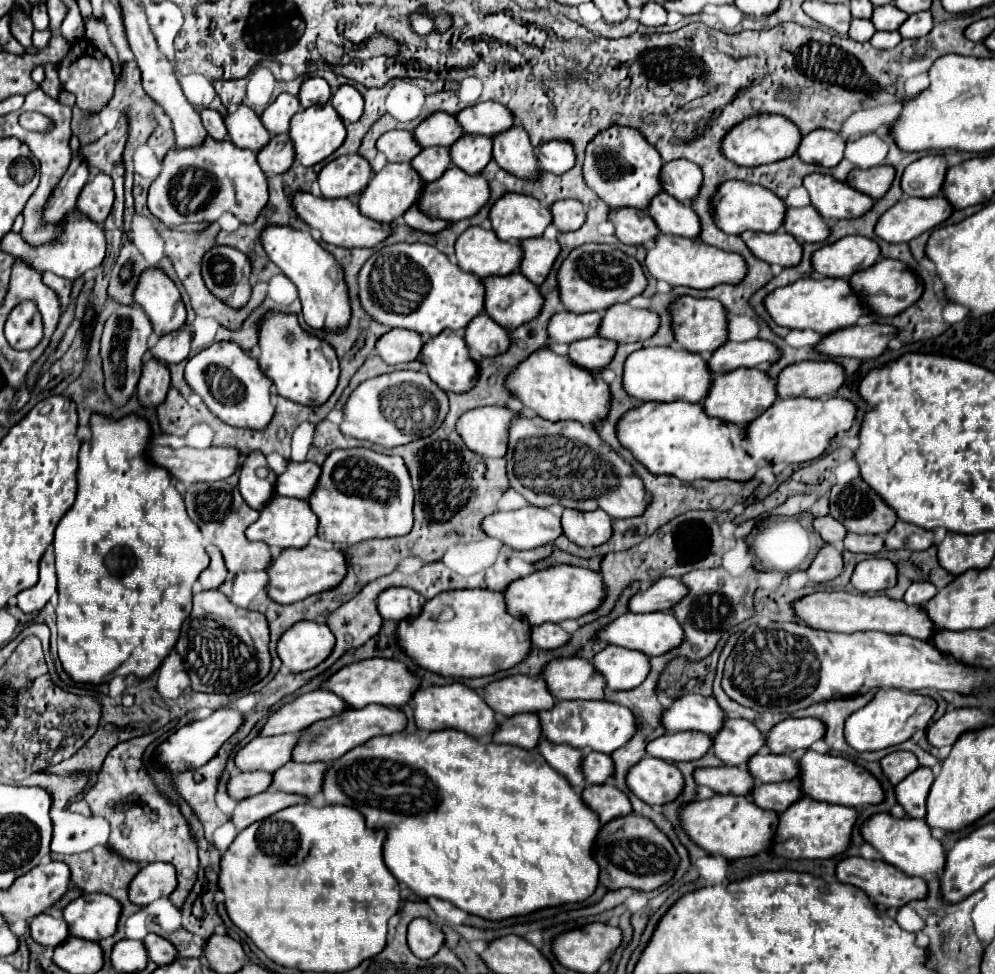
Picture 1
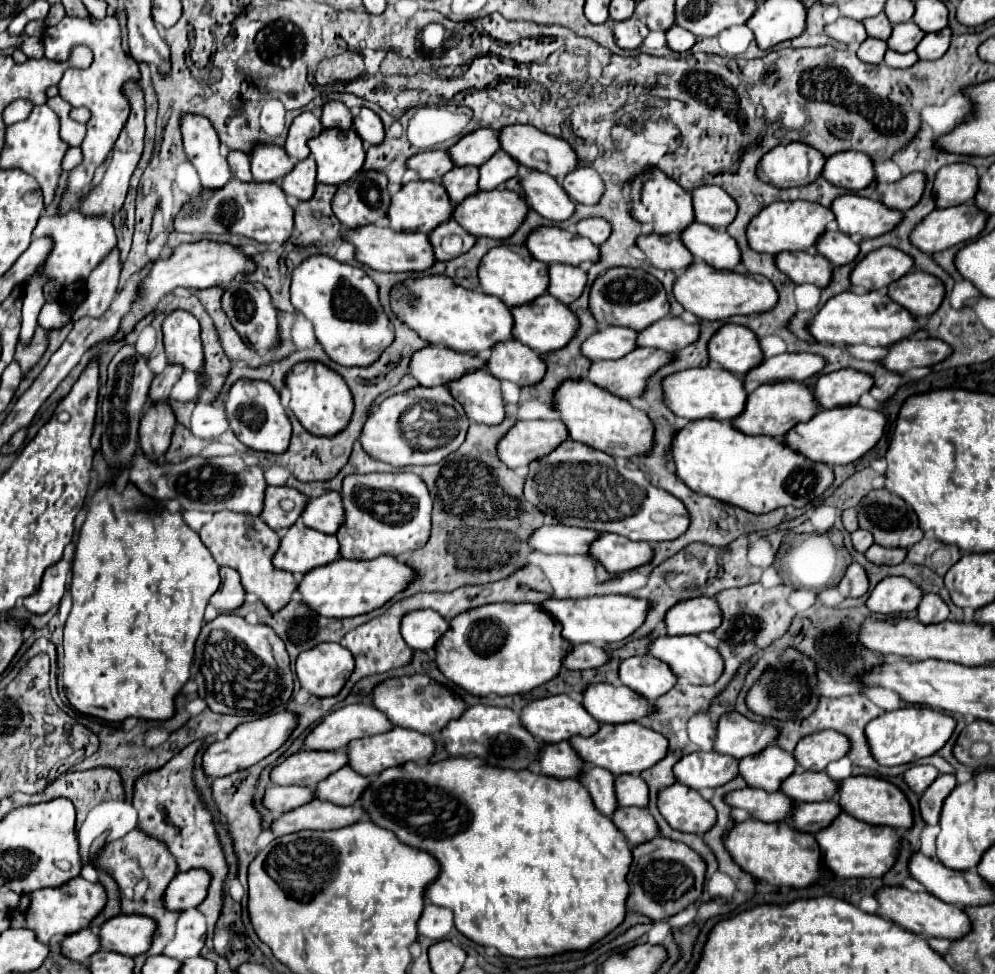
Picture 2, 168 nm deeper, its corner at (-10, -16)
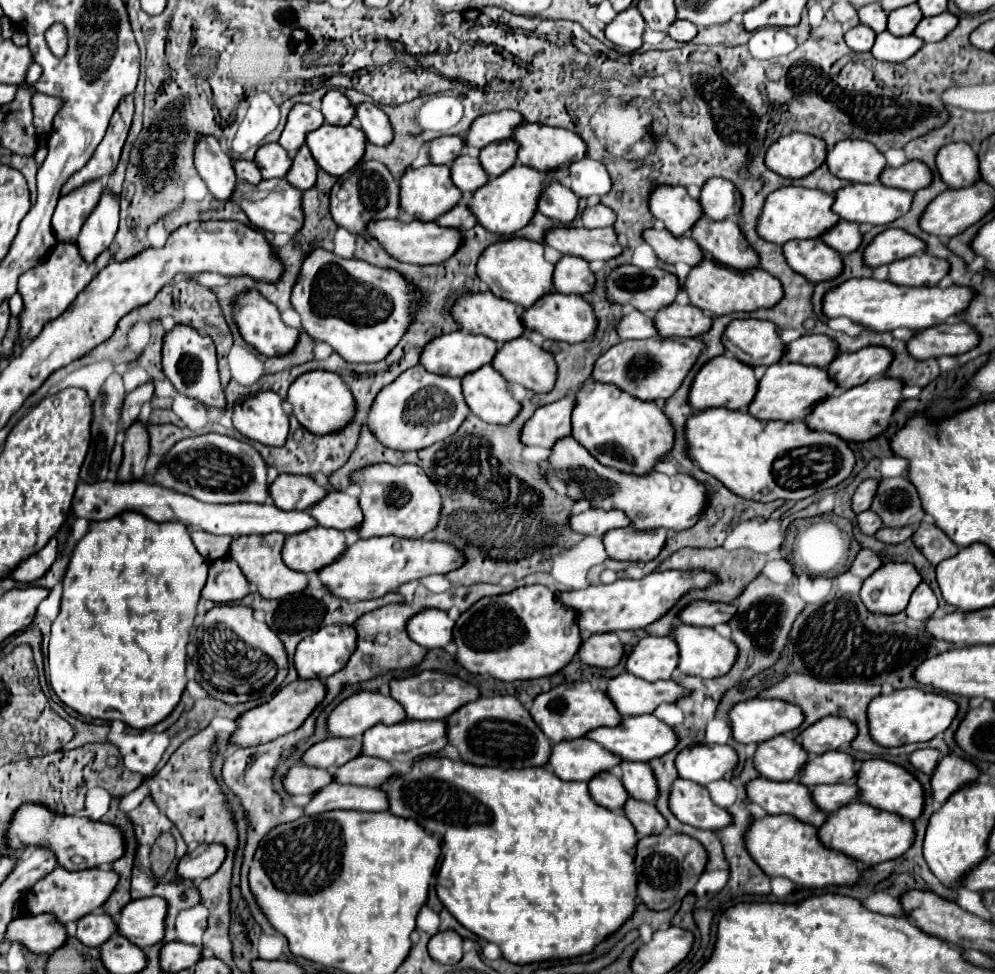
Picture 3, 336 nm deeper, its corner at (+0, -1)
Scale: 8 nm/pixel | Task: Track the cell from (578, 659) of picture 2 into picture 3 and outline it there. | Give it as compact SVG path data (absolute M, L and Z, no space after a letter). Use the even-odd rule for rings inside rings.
M596 633L582 641L576 657L594 667L614 667L622 657L622 643L614 633Z

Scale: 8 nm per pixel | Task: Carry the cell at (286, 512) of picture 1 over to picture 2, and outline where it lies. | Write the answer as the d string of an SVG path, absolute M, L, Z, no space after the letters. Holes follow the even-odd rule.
M292 526L274 556L274 566L292 574L306 574L318 566L340 558L340 542L336 536L314 532L312 528L298 530Z

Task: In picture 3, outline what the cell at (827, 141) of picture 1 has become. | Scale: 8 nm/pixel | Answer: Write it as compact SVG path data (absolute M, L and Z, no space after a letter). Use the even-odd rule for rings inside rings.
M848 139L848 141L836 143L832 149L828 149L826 165L828 165L830 173L840 179L846 179L852 183L876 183L880 171L886 167L886 159L874 145L868 145L868 141Z

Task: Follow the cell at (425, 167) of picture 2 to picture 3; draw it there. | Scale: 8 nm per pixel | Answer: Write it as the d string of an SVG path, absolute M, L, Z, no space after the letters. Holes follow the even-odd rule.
M458 135L432 139L432 141L428 141L430 163L434 163L434 165L448 165L452 159L458 157L462 147L464 147L464 141Z

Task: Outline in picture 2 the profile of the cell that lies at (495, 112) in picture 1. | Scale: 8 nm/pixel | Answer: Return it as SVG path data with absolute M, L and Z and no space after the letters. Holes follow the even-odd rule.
M514 124L514 126L502 128L500 130L500 144L502 144L502 150L506 150L510 156L514 156L514 160L518 160L522 166L532 168L536 172L550 174L554 178L564 178L568 172L578 168L578 156L566 140L552 136L552 134L546 134L534 126Z

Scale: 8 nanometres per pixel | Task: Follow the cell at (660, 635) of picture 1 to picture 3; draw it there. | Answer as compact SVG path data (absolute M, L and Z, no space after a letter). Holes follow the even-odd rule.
M676 625L672 629L672 639L680 651L678 669L686 675L696 675L702 679L728 673L738 653L730 639L720 637L710 627Z

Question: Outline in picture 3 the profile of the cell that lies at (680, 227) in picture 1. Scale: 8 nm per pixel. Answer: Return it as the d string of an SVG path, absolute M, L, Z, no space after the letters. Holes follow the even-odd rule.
M702 217L692 229L690 237L700 249L714 257L714 261L732 269L750 269L758 265L758 255L738 229L734 221L708 221Z

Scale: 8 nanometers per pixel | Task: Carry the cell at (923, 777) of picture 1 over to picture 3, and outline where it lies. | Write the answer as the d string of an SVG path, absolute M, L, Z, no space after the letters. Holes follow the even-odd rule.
M946 755L938 761L930 787L932 787L932 797L936 803L944 803L954 791L964 787L966 783L972 783L978 779L978 769L956 755Z

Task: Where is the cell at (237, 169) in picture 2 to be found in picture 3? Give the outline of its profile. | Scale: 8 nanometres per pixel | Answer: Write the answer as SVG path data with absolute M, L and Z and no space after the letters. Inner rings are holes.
M236 159L232 165L234 165L234 171L236 171L236 177L238 177L238 179L248 181L250 185L258 185L258 183L262 181L260 171L258 171L258 167L256 167L256 163L254 163L254 161Z

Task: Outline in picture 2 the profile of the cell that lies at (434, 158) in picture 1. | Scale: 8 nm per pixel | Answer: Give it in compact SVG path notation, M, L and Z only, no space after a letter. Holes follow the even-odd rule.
M456 166L450 174L444 176L444 188L448 190L452 202L460 204L464 198L480 192L478 188L478 168L474 166Z

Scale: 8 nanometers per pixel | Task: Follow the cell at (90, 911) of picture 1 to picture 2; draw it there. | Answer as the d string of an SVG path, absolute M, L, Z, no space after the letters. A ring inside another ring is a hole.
M120 914L118 918L110 918L102 930L100 940L102 948L124 952L126 956L146 954L152 946L158 924L144 914Z

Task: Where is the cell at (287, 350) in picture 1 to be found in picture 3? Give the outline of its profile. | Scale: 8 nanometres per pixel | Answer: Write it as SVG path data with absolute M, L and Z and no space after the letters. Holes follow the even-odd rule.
M318 369L318 371L302 373L290 385L286 401L292 403L296 419L310 433L316 433L316 435L326 435L326 433L342 429L346 423L350 423L350 419L354 415L354 397L352 397L348 385L340 377L336 377L336 373L332 373L332 371Z

